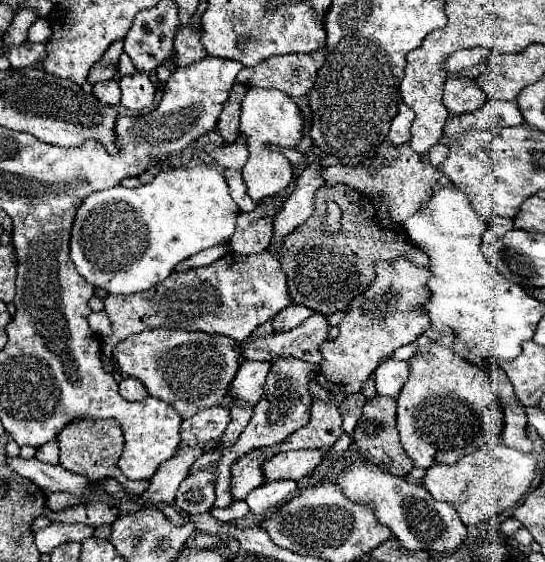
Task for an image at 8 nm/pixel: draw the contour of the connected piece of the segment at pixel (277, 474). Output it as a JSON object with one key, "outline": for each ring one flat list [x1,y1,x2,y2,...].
{"outline":[[295,450,295,452,281,452,269,458,263,466,265,480,301,480,303,476,311,474,323,458,321,450]]}

